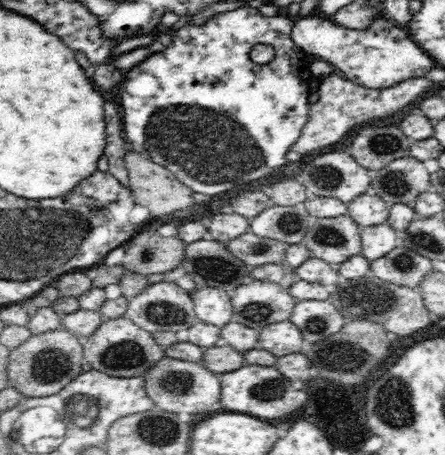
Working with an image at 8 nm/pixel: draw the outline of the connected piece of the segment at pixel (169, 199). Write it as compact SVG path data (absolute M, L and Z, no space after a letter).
M129 148L124 154L124 165L128 170L128 180L130 181L128 188L133 194L135 204L148 208L152 217L170 216L170 214L184 211L186 208L194 210L192 206L196 203L192 199L193 190L178 181L168 169Z

